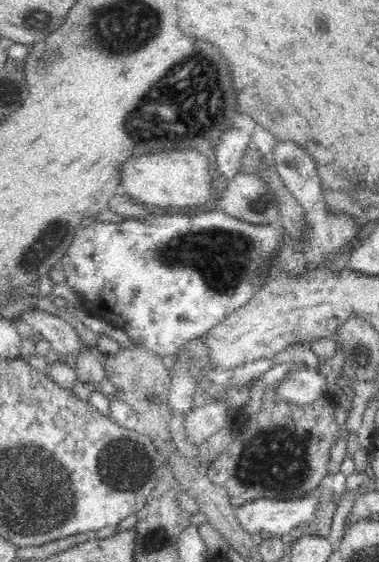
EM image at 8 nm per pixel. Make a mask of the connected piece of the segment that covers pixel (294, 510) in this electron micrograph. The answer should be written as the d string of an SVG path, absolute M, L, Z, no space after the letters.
M316 489L307 493L306 497L288 501L256 499L235 507L235 516L250 535L264 529L267 535L280 537L314 519L314 511L319 505L318 491L319 489Z

